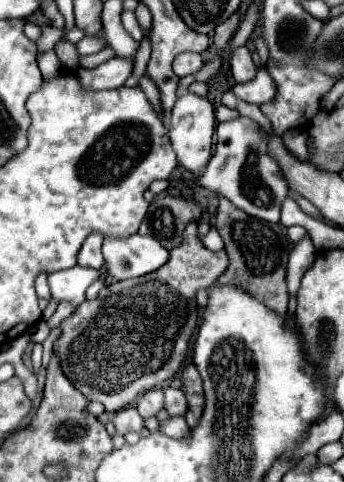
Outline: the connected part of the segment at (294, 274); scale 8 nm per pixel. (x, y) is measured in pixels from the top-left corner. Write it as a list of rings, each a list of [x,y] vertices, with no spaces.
[[[302,238],[300,242],[296,242],[290,260],[288,260],[288,268],[286,268],[286,284],[288,284],[288,294],[296,296],[298,288],[300,288],[300,280],[304,276],[304,272],[314,264],[316,258],[316,248],[312,246],[310,238]]]

